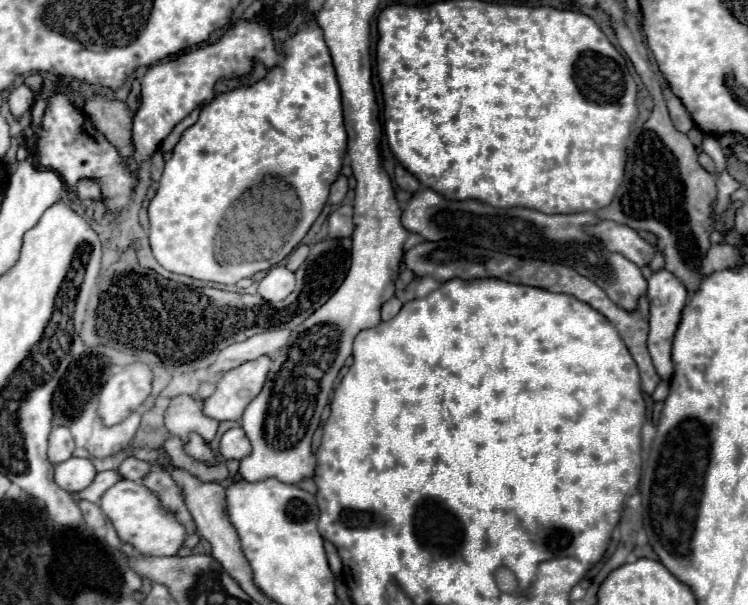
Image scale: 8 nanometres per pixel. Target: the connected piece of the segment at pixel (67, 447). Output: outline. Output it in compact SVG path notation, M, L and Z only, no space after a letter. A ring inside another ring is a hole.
M56 426L50 432L50 442L48 442L48 460L52 464L60 464L68 460L74 452L74 438L66 426Z

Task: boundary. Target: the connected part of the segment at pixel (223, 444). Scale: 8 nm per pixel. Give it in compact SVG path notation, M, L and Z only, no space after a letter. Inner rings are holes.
M230 428L228 432L224 432L220 440L220 454L226 460L242 460L244 456L248 456L248 452L250 444L242 428Z

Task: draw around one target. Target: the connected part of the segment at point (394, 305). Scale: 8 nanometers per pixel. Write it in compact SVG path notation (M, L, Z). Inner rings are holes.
M398 298L388 300L388 302L384 304L384 308L382 308L382 320L392 320L392 318L400 312L400 308L402 308L402 302L400 302Z

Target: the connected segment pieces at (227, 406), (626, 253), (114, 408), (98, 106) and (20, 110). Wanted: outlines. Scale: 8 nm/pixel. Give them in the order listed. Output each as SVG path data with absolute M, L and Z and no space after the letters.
M262 356L252 362L244 362L242 366L228 370L212 396L208 396L202 404L202 412L212 420L240 420L244 408L258 396L264 386L270 358Z
M602 220L598 226L586 228L590 234L598 236L610 252L618 252L624 258L632 260L636 266L646 266L656 256L656 248L638 236L636 230L620 226L610 220Z
M136 362L114 374L100 398L96 414L104 426L114 426L126 420L134 410L138 410L150 396L152 370L150 364Z
M90 96L84 104L86 116L94 122L94 126L104 132L104 136L118 148L122 158L132 156L130 144L130 128L132 128L132 114L128 104L122 100L108 100L100 96Z
M20 84L20 86L16 86L16 88L10 92L8 104L10 104L12 114L18 118L18 116L22 116L24 112L28 112L28 110L32 108L32 104L34 104L34 94L32 94L32 90L30 90L26 84Z

